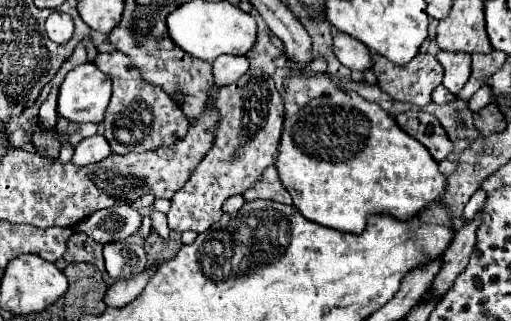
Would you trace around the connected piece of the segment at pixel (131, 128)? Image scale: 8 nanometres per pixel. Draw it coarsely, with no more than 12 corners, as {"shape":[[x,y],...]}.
{"shape":[[118,50],[94,64],[112,78],[104,136],[148,152],[186,136],[188,120]]}

